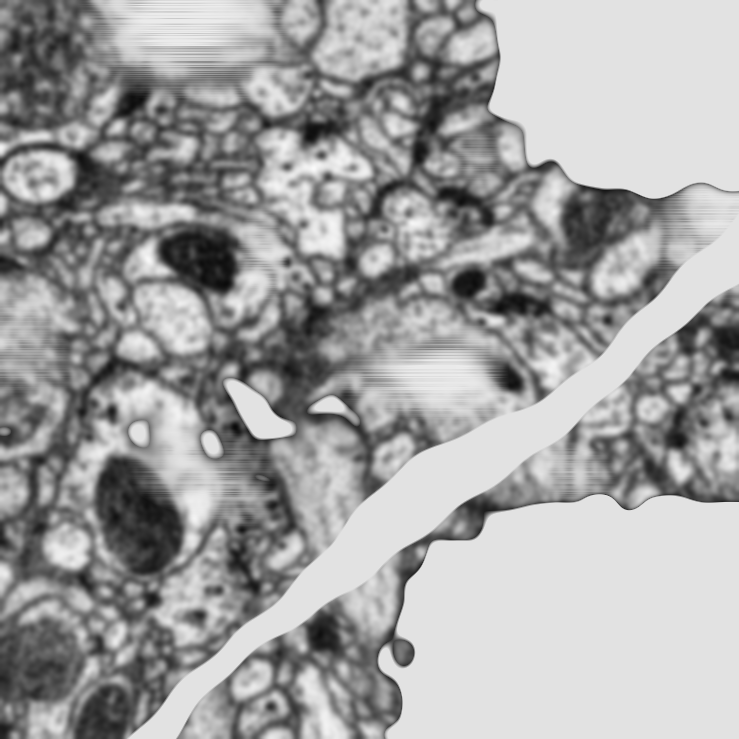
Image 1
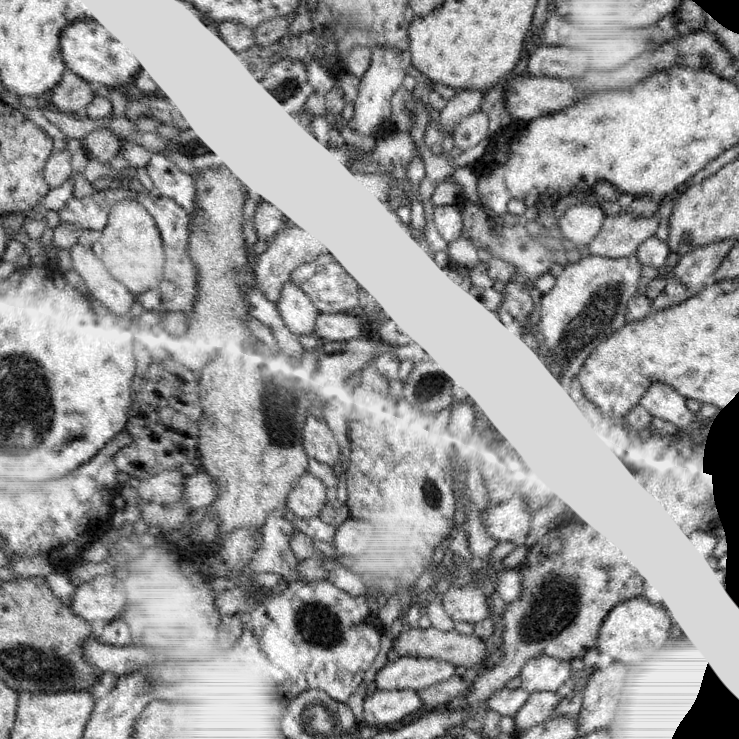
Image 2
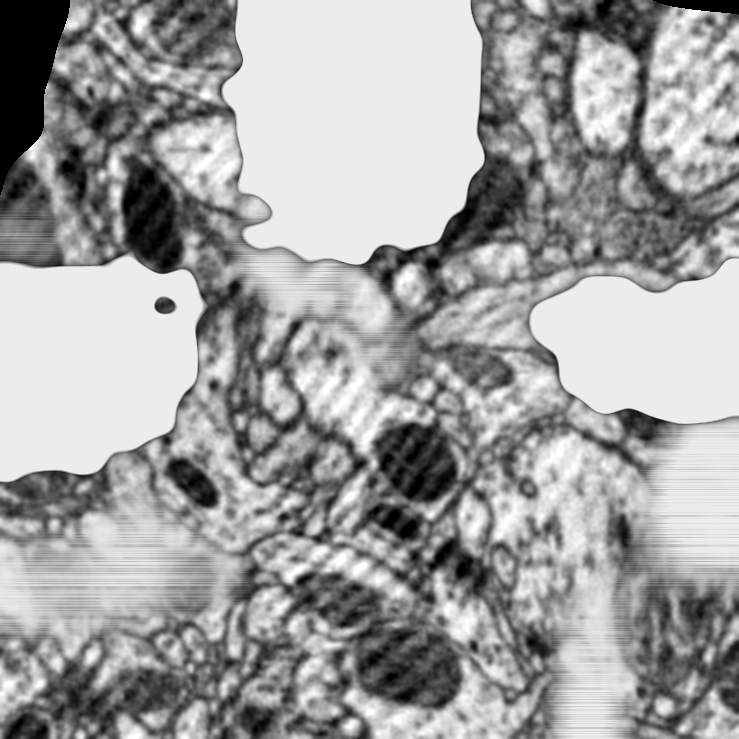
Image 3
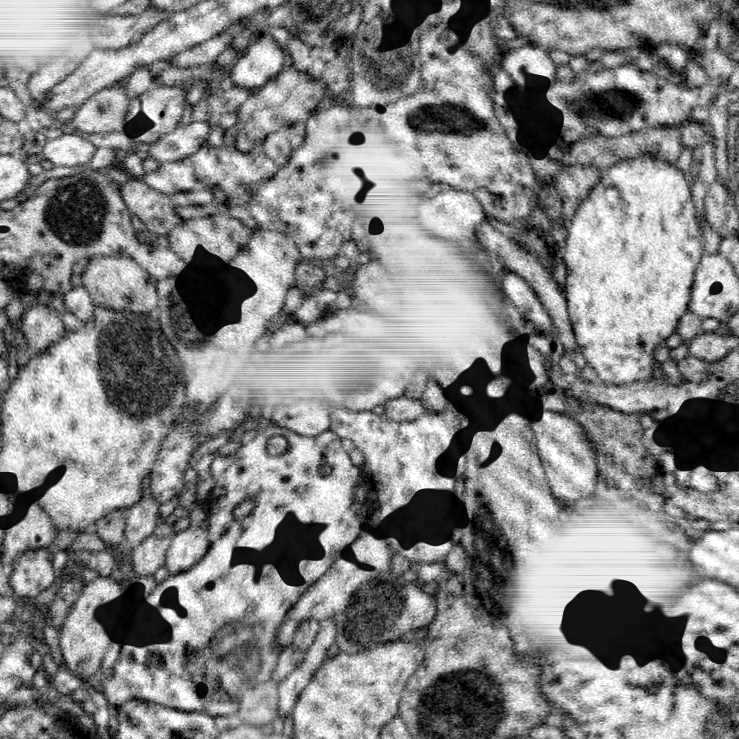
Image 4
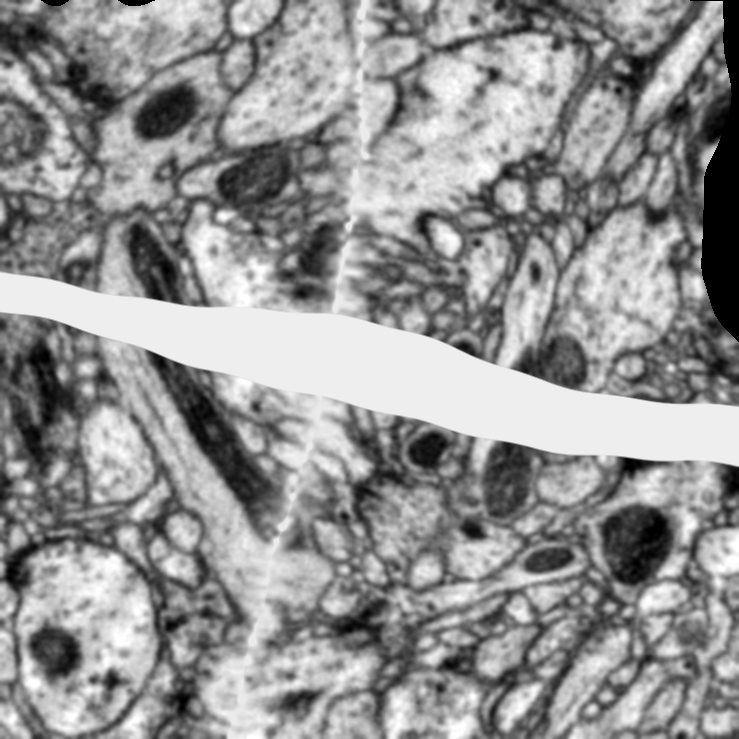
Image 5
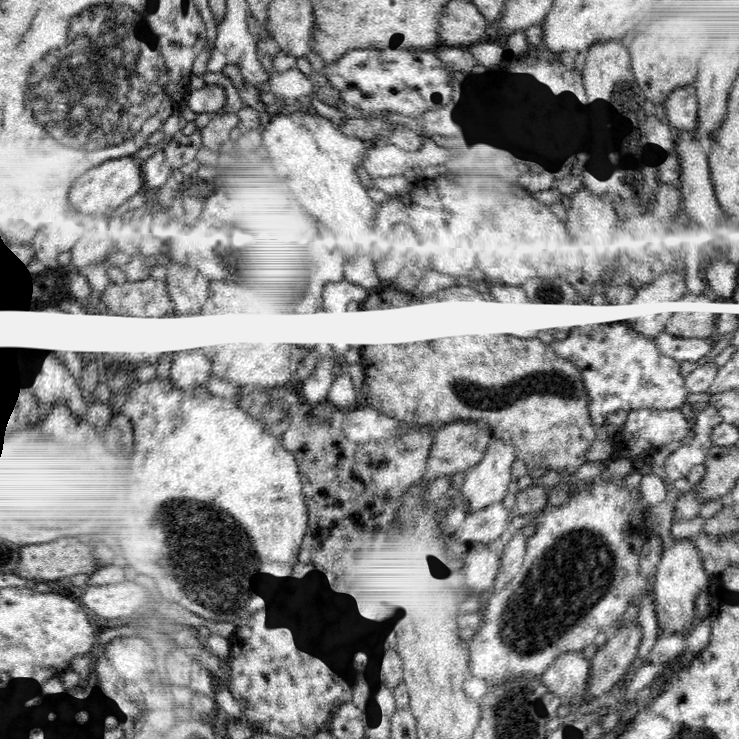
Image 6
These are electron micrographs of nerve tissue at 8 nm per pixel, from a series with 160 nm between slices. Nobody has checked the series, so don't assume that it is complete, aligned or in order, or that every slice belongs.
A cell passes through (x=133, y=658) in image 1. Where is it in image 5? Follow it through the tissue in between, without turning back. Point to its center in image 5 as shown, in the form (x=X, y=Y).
(x=160, y=702)

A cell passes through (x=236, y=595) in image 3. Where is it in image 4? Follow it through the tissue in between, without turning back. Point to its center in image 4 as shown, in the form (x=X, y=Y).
(x=210, y=165)

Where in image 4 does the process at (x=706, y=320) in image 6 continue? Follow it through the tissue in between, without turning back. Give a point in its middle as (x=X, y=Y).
(x=124, y=283)

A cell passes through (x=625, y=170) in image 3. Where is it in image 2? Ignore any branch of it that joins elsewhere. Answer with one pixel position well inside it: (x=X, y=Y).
(x=74, y=94)

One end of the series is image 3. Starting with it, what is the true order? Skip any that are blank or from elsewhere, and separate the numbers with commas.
3, 4, 5, 2, 1, 6

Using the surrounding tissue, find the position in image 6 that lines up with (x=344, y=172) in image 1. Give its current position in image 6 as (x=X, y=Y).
(x=372, y=168)

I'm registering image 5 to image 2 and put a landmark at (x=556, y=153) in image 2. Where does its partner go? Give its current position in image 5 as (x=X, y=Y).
(x=438, y=139)

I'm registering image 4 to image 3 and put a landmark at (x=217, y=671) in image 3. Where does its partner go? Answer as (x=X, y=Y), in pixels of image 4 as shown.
(x=120, y=177)

